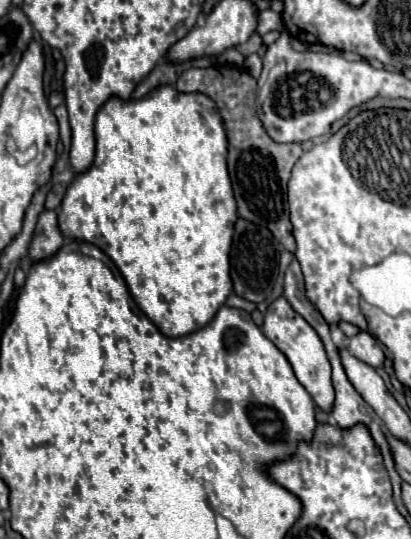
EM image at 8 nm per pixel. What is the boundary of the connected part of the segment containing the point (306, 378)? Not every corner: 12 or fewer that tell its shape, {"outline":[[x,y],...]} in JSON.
{"outline":[[285,298],[263,334],[287,356],[299,384],[331,414],[331,364],[317,332]]}

